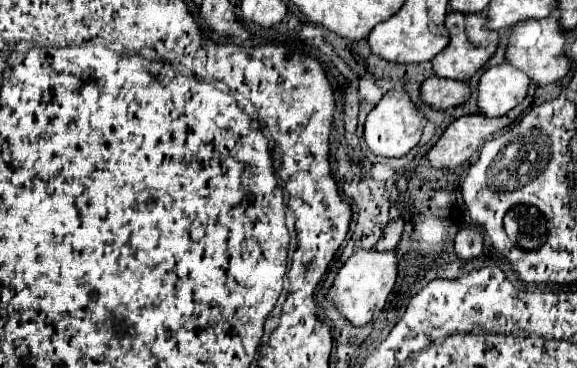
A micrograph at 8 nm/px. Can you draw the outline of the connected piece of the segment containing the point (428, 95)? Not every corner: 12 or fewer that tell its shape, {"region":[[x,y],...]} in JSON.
{"region":[[428,78],[422,100],[436,110],[460,106],[470,98],[468,84]]}

